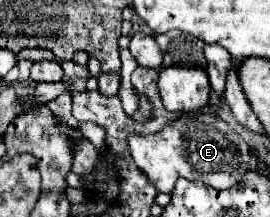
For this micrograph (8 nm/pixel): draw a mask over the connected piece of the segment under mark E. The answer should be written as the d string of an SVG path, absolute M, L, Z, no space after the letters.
M203 113L179 119L175 125L155 135L131 135L129 147L137 167L151 179L151 183L161 193L173 193L175 181L179 177L185 177L189 181L203 181L213 189L241 187L243 175L251 171L253 159L249 143L237 131L233 131L231 125L221 121L219 129L219 117Z

